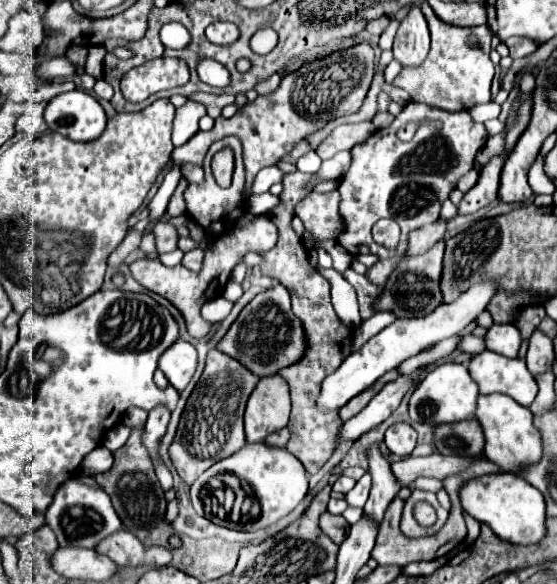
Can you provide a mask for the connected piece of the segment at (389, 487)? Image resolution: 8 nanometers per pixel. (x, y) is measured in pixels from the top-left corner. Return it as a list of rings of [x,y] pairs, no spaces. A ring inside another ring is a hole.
[[[377,445],[369,449],[369,473],[373,477],[373,487],[371,487],[371,495],[363,511],[371,513],[371,517],[375,517],[375,521],[381,523],[385,517],[387,505],[393,501],[393,497],[397,495],[401,487],[395,481],[389,463],[381,457]]]

